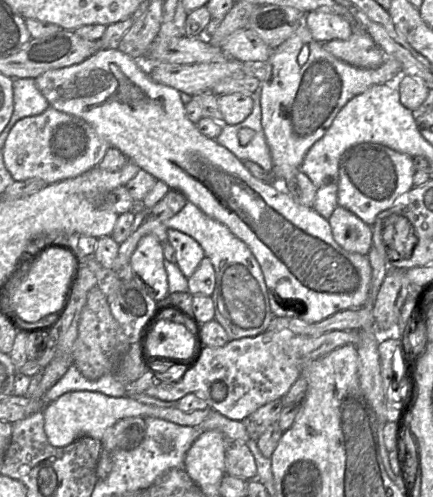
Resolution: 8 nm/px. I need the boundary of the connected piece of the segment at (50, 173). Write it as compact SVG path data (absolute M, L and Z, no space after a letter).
M49 106L39 115L16 122L6 138L2 153L5 167L14 181L38 178L50 185L97 167L110 147L87 122Z

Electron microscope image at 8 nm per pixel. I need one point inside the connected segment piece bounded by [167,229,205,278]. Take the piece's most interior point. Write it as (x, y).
(189, 254)

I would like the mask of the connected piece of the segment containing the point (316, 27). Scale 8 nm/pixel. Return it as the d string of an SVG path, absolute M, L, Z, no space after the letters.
M314 10L306 13L304 24L312 37L320 43L347 40L354 32L354 27L347 18L329 11Z

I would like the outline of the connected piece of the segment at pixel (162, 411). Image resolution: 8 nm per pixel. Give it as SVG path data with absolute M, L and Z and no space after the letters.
M71 391L47 404L43 409L45 418L44 428L49 442L53 446L66 446L83 436L101 440L106 429L125 417L140 416L168 420L183 426L199 427L206 419L210 409L183 412L175 407L159 407L146 405L133 397L110 397L100 392Z

